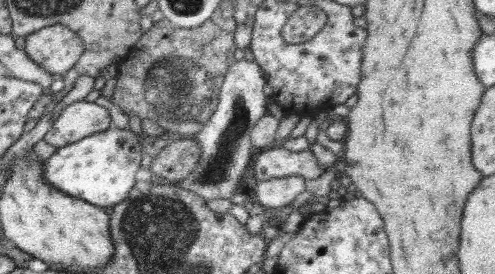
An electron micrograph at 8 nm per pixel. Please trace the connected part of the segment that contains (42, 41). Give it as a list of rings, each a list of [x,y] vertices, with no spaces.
[[[54,24],[25,37],[24,52],[54,77],[61,77],[76,65],[85,45],[74,30]]]

